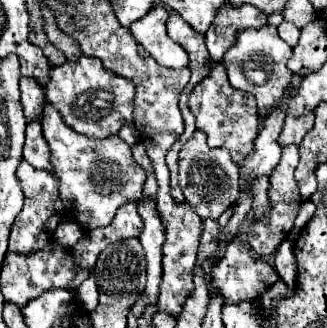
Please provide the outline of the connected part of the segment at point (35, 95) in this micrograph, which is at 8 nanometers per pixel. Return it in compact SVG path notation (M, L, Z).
M20 76L20 96L22 96L22 108L26 120L40 118L40 108L44 104L44 94L42 86L26 76Z

